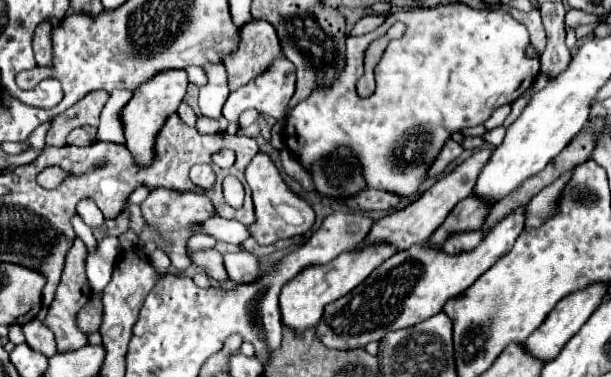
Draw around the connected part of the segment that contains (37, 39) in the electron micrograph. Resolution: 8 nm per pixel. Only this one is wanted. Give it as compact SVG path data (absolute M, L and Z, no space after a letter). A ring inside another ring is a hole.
M43 22L37 26L33 37L33 52L39 67L51 67L53 51L51 42L52 25Z

